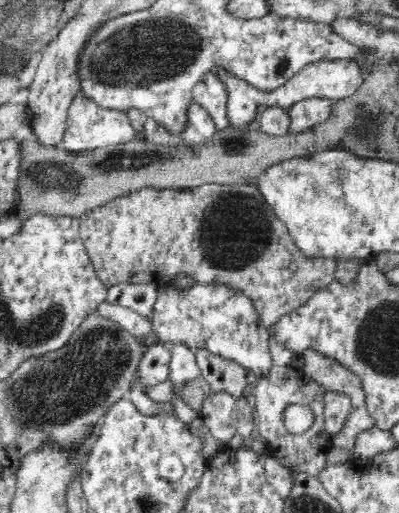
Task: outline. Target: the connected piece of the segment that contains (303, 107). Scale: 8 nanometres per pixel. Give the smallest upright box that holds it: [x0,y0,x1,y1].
[283,99,332,135]

